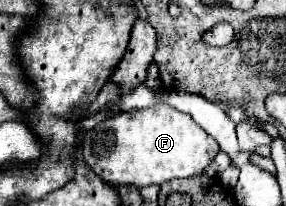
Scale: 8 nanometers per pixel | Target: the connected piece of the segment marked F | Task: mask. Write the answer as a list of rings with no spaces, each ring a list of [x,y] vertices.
[[[166,104],[116,114],[84,134],[84,162],[108,184],[162,184],[174,178],[202,174],[220,152],[218,142],[196,122]]]

